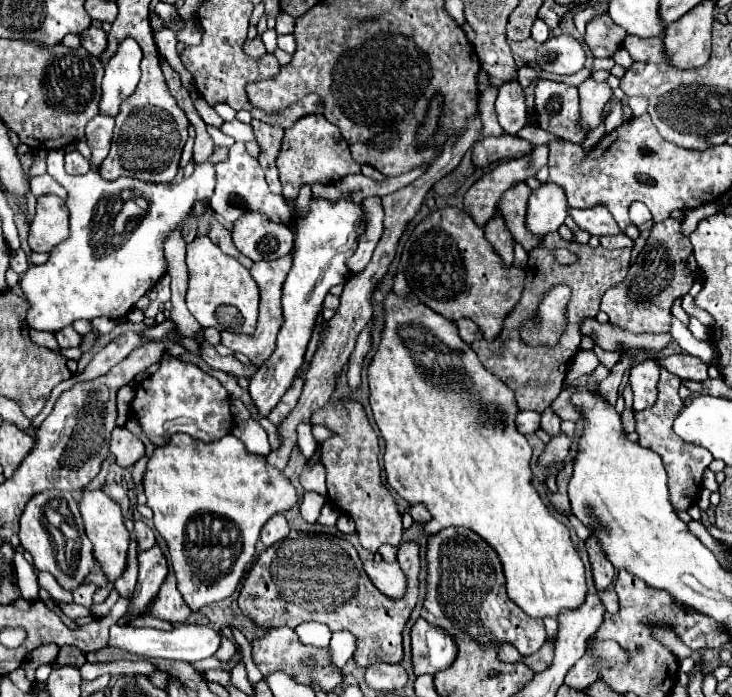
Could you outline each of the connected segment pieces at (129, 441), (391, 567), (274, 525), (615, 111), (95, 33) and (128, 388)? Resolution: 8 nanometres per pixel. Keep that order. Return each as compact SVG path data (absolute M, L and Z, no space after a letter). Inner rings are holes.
M115 427L111 433L111 453L121 467L131 467L137 459L143 457L143 451L145 447L139 437L127 431L127 427Z
M365 561L365 573L369 575L371 583L387 597L401 597L405 593L405 575L397 561Z
M273 515L261 529L261 543L265 547L269 547L269 545L285 539L287 535L289 535L289 525L287 525L285 517L283 515Z
M611 97L611 109L609 115L605 119L605 129L611 133L613 129L617 129L623 123L623 111L621 111L621 103L617 97Z
M89 27L81 35L81 45L95 57L99 57L107 47L107 33L99 27Z
M127 384L119 389L117 393L118 416L116 426L125 426L130 415L129 404L134 398L134 395L135 388L130 384Z

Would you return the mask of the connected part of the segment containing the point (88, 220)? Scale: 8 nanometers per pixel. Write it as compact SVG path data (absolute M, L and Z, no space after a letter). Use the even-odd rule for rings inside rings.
M53 149L47 153L47 173L67 191L67 207L71 213L69 237L59 243L45 265L33 265L21 277L21 291L29 303L27 323L39 331L59 331L77 319L109 317L121 319L127 315L135 303L155 287L155 283L165 275L167 263L163 259L163 239L175 227L179 227L189 215L197 199L209 199L215 187L215 163L225 159L227 149L215 149L213 157L199 163L189 179L181 183L145 183L139 179L119 177L115 181L103 179L97 171L85 175L69 175L63 167L63 149Z

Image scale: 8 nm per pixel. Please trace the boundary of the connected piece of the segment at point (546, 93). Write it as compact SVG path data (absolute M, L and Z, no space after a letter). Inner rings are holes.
M537 81L535 113L541 129L573 143L583 141L585 131L579 127L577 87L555 81Z

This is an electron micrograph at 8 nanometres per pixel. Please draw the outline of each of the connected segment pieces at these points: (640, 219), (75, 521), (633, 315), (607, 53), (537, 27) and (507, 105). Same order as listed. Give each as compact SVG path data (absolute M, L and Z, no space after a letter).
M635 201L635 203L629 207L629 215L631 215L631 221L633 221L635 225L643 225L643 223L647 223L647 221L651 219L649 209L647 209L643 203L639 203L639 201Z
M51 489L51 491L33 495L25 505L25 511L19 521L19 539L25 551L31 553L33 565L37 569L43 569L55 575L59 585L67 591L73 591L73 587L79 587L85 575L95 565L93 549L83 531L81 513L71 493Z
M671 217L665 219L663 223L655 223L643 251L639 253L637 261L629 267L627 279L621 285L609 289L601 299L601 311L605 311L609 315L609 323L613 323L629 333L667 333L669 331L673 299L687 295L687 291L691 289L691 283L693 283L693 273L685 265L687 255L691 253L691 243L687 241L687 237L681 235L679 229L681 229L681 223Z
M601 15L587 25L583 43L589 47L593 57L613 57L615 51L623 45L625 35L627 33L621 31L621 27L613 23L609 15Z
M537 19L535 25L533 25L533 31L531 31L531 37L537 41L537 43L545 43L549 39L549 27L545 25L545 21Z
M517 79L507 81L499 87L499 97L495 101L495 111L499 125L509 133L515 135L527 123L527 109L525 109L525 95Z

